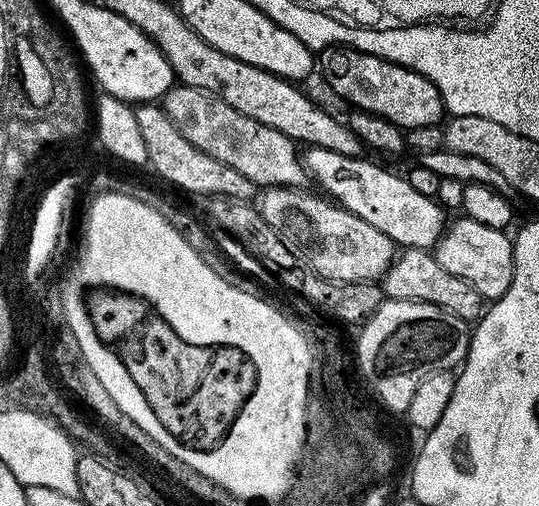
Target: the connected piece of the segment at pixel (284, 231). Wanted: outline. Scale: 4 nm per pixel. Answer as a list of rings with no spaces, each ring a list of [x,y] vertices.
[[[273,186],[265,189],[259,195],[260,202],[258,201],[260,215],[266,220],[266,224],[270,224],[270,228],[274,228],[274,232],[278,232],[282,244],[286,244],[297,262],[332,282],[376,282],[383,279],[398,254],[398,247],[390,240],[390,236],[386,236],[386,232],[378,232],[374,224],[366,224],[362,216],[345,210],[327,197],[319,193],[307,194],[308,192],[304,188]]]

